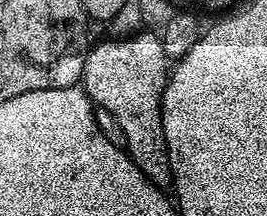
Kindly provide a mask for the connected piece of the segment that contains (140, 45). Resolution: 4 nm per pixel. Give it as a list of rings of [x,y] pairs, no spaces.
[[[139,31],[119,36],[119,41],[102,41],[86,54],[80,82],[95,106],[111,113],[124,131],[127,153],[144,171],[153,185],[166,191],[173,186],[174,176],[168,159],[168,147],[162,126],[162,92],[168,76],[168,58],[164,55],[161,36],[157,32]]]

